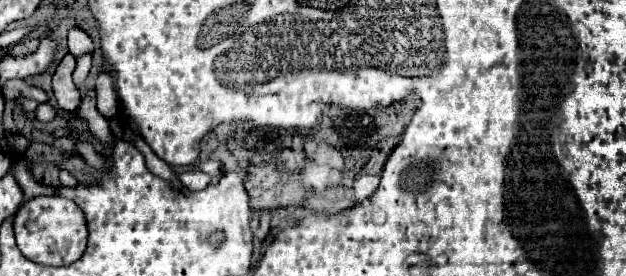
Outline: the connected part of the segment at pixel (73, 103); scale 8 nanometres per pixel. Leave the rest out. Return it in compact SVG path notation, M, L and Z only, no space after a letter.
M66 54L52 76L54 98L56 98L58 106L66 112L74 112L80 106L80 92L72 82L74 66L76 66L76 58L72 54Z

